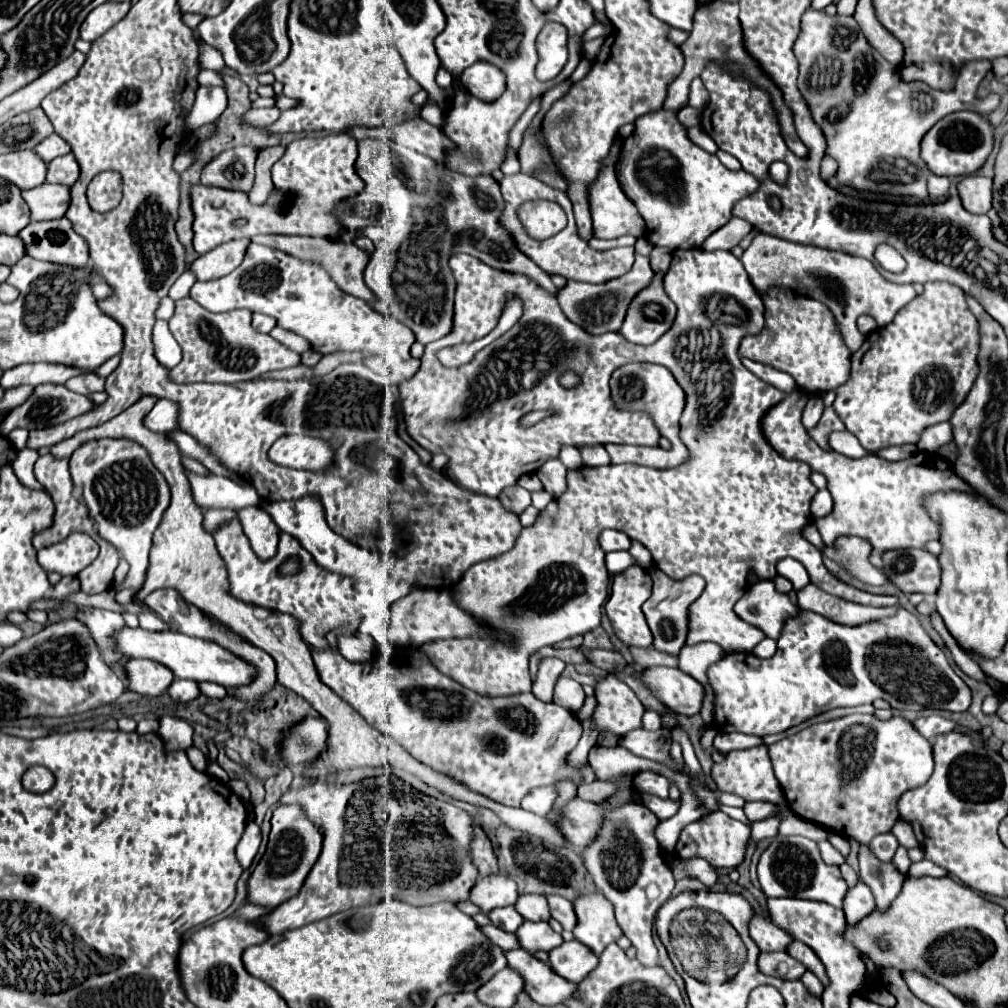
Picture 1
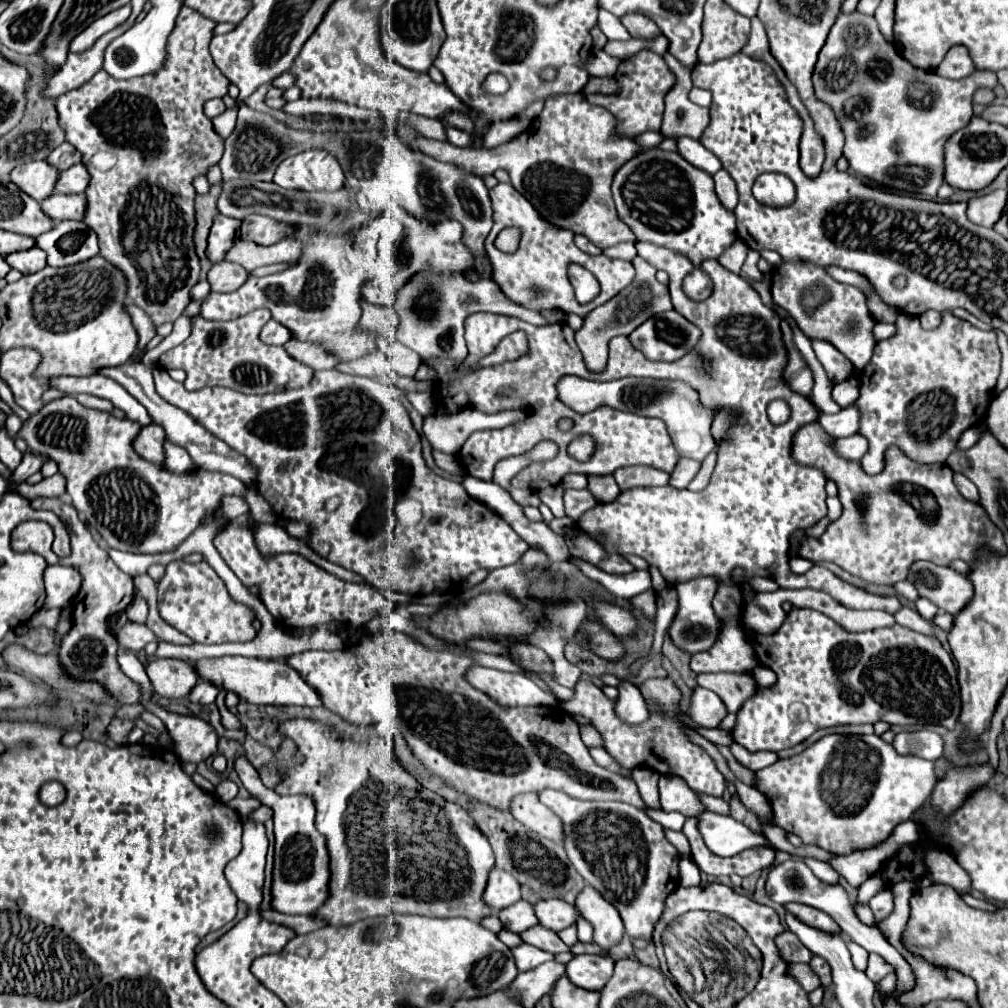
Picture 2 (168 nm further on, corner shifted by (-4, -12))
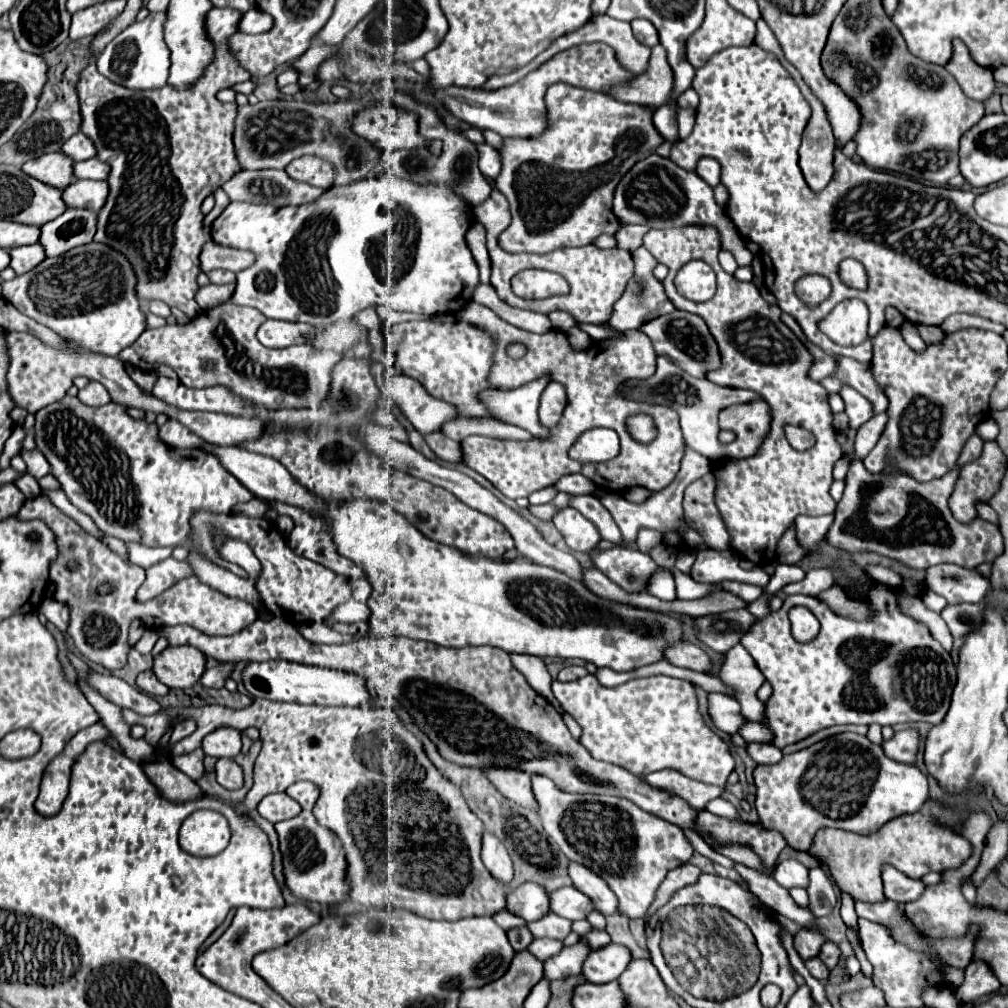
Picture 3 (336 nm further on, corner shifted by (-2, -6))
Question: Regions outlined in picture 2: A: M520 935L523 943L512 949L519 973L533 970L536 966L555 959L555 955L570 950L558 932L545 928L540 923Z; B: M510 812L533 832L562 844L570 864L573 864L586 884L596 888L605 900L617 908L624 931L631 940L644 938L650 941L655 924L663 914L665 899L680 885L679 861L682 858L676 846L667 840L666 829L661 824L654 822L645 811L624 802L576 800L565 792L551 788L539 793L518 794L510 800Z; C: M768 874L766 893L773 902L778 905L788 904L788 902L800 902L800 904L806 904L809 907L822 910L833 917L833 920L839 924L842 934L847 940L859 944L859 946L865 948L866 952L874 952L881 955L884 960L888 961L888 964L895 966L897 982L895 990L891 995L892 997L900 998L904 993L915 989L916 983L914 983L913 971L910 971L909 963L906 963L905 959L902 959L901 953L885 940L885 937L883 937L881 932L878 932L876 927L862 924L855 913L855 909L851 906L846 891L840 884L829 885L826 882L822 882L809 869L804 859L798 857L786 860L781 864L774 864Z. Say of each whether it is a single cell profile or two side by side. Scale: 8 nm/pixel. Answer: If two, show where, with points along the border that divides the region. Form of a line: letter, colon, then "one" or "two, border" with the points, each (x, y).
A: two, border (523, 943), (530, 943), (541, 947), (554, 955)
B: two, border (538, 793), (537, 798), (560, 819), (562, 843)
C: one

